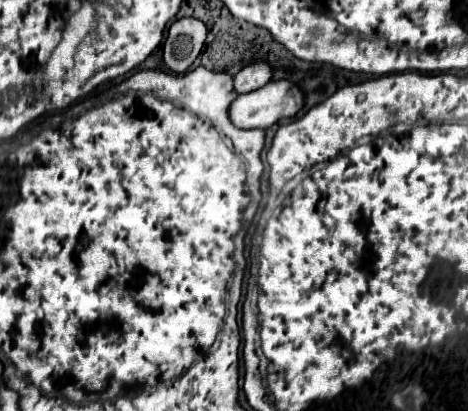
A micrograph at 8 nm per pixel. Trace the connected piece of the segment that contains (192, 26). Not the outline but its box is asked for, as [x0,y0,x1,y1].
[164,17,206,75]

